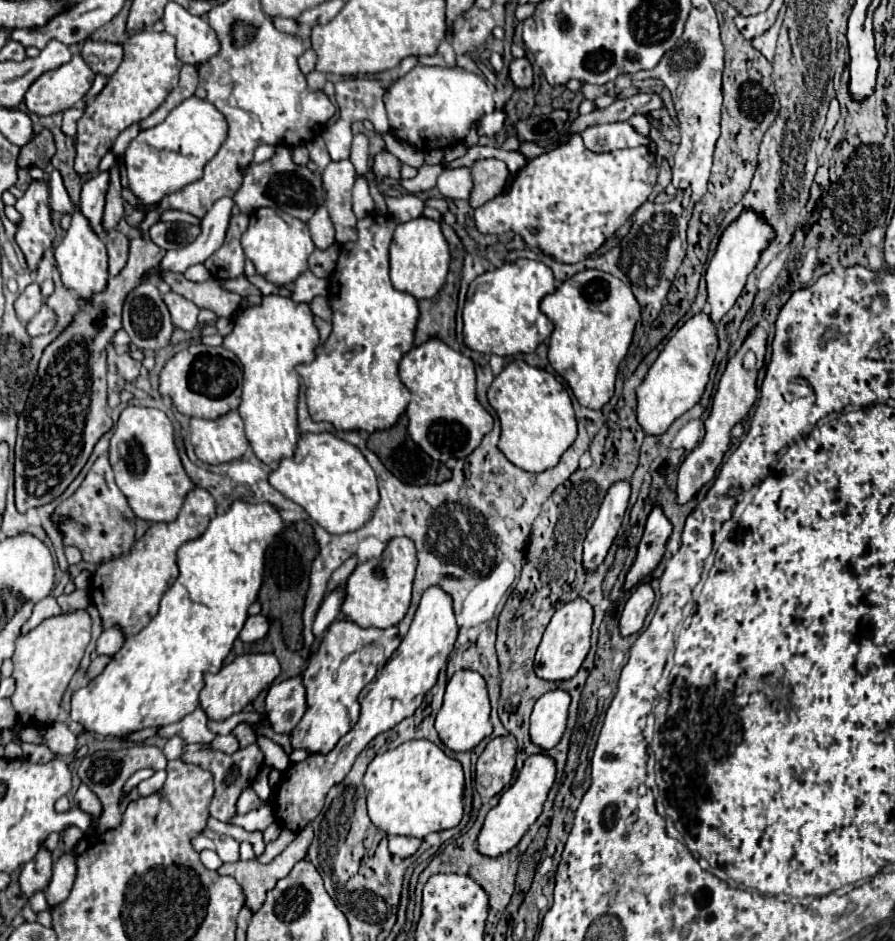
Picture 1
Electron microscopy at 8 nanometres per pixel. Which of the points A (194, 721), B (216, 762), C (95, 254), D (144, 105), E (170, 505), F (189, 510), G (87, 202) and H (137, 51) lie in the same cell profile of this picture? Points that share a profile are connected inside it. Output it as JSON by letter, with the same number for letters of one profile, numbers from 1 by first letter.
{"A":1,"B":2,"C":3,"D":4,"E":5,"F":6,"G":7,"H":4}

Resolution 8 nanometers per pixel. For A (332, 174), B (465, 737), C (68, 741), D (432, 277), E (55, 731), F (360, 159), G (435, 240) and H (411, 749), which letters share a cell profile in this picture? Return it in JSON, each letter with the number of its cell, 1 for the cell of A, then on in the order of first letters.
{"A":1,"B":2,"C":3,"D":4,"E":3,"F":5,"G":4,"H":6}

